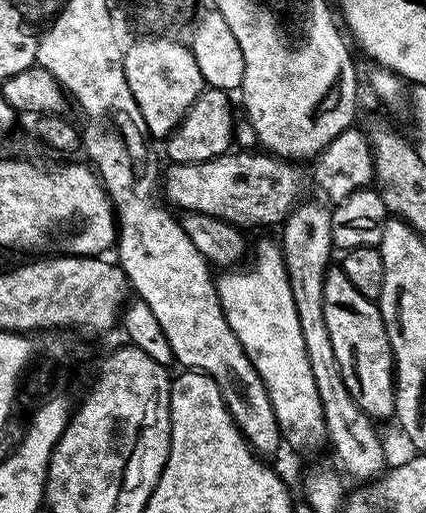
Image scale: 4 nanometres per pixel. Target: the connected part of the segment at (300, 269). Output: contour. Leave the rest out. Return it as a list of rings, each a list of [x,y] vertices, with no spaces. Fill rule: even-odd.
[[[310,200],[296,204],[281,225],[283,265],[289,278],[289,290],[293,290],[293,306],[297,306],[297,322],[301,322],[301,338],[305,338],[309,366],[313,366],[313,382],[317,382],[317,394],[321,398],[329,448],[343,463],[342,471],[348,477],[351,475],[359,480],[355,482],[371,482],[385,468],[383,444],[375,429],[378,428],[376,421],[364,414],[357,402],[353,402],[349,386],[345,386],[345,378],[341,378],[341,366],[337,366],[337,354],[333,354],[329,326],[325,326],[325,274],[332,263],[333,253],[331,208],[326,203],[323,205]]]

